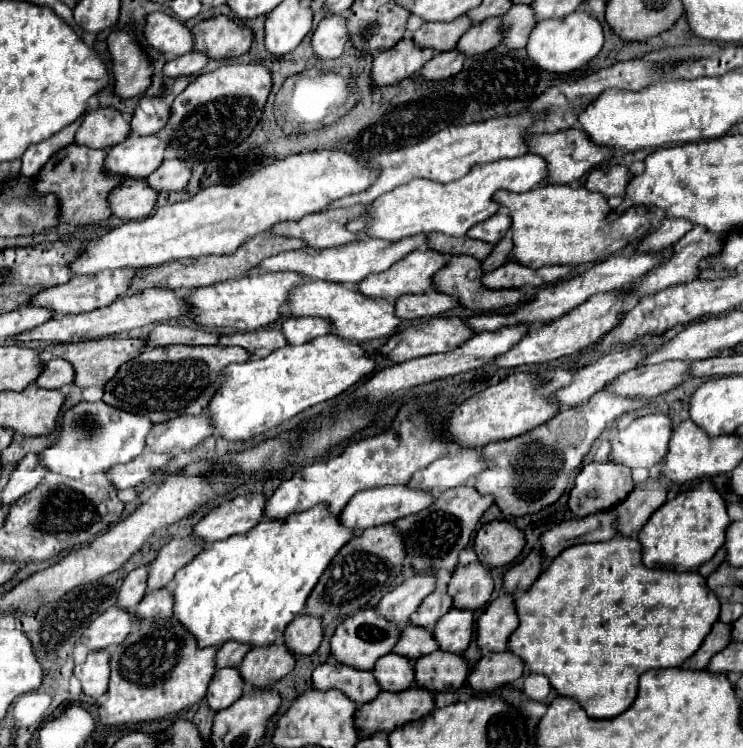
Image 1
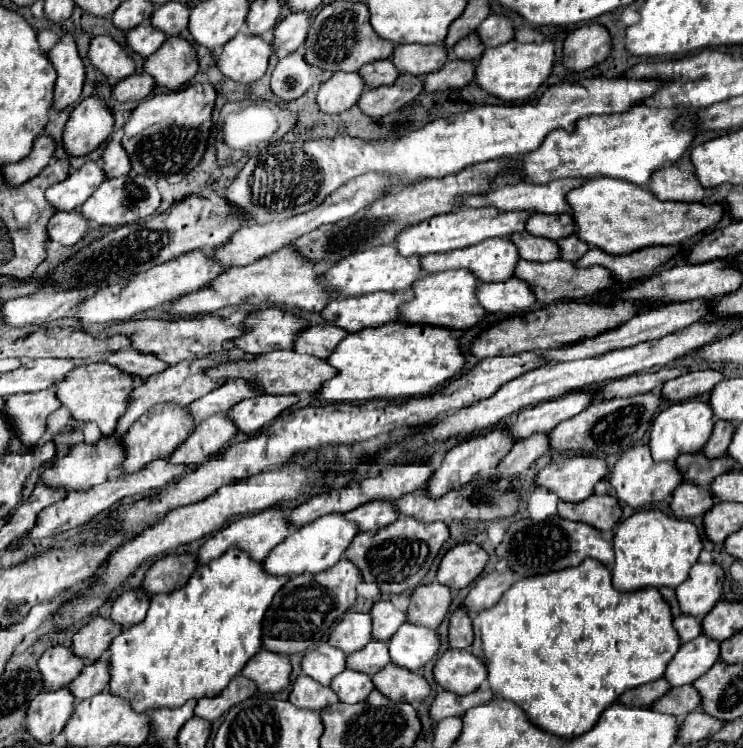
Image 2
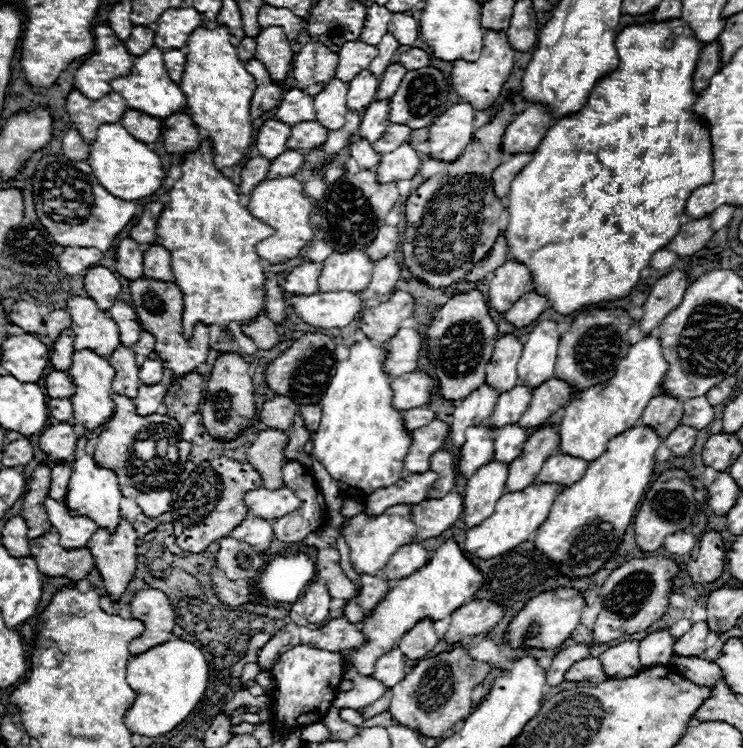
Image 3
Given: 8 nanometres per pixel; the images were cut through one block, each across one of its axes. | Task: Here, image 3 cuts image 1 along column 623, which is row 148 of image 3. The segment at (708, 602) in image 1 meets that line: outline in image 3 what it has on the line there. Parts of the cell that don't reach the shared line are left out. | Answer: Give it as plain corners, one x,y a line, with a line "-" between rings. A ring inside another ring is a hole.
666,20
666,22
646,22
646,24
632,24
618,32
616,36
616,52
620,56
620,64
614,72
600,78
590,96
588,102
572,116
564,116
554,122
554,126
546,132
544,140
538,144
534,158
522,172
512,180
512,188
508,194
508,212
510,220
506,226
506,240
508,240
508,254
520,262
524,262
532,272
534,290
540,294
546,294
550,300
550,306
560,314
570,314
580,310
582,306
592,306
598,302
616,300
622,296
628,296
636,282
640,280
640,272
650,266
650,258
656,250
664,248
680,230
680,224
684,220
684,208
686,200
692,194
694,188
708,184
712,180
712,142
710,142
710,128
702,120
694,116
694,102
696,94
692,90
692,76
694,68
702,50
702,42
694,36
690,26
684,20
-
684,26
684,34
676,36
672,40
672,28

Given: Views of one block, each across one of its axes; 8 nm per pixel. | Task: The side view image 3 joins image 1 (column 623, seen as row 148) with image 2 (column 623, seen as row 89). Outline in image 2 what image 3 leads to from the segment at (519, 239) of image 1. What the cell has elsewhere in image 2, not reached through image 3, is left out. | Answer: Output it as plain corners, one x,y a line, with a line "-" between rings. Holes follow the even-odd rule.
592,178
584,186
568,192
566,200
576,222
576,236
614,256
624,256
636,248
654,244
682,244
684,240
714,228
724,216
722,204
706,206
702,202
662,202
650,190
612,178

